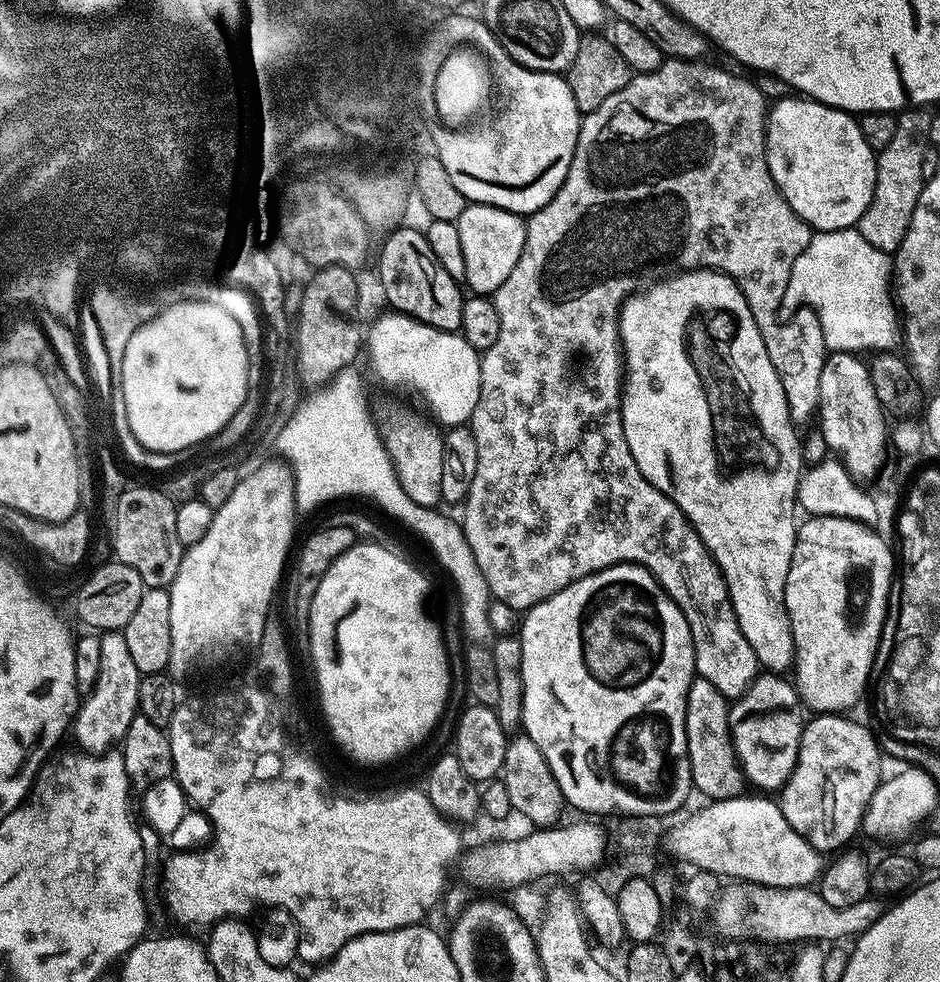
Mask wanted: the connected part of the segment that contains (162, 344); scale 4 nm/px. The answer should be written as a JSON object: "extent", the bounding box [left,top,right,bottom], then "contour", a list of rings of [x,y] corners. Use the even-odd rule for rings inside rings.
{"extent":[122,300,249,453],"contour":[[[183,300],[178,304],[172,304],[160,310],[152,320],[146,321],[134,330],[133,337],[126,345],[125,357],[122,358],[122,387],[126,394],[126,413],[130,420],[130,429],[138,442],[152,451],[182,451],[187,453],[195,444],[200,444],[203,440],[208,440],[211,436],[216,436],[228,423],[235,421],[235,412],[240,410],[249,399],[248,389],[248,356],[246,352],[246,342],[243,341],[242,330],[239,329],[238,322],[222,310],[221,306],[211,305],[210,302],[200,300]]]}

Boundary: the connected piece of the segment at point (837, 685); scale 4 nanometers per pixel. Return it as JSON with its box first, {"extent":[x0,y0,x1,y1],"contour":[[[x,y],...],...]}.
{"extent":[784,515,894,714],"contour":[[[809,515],[806,522],[804,524],[801,523],[799,527],[796,529],[796,545],[794,546],[794,558],[790,562],[790,574],[786,574],[786,594],[784,595],[784,601],[786,602],[786,610],[788,611],[788,617],[790,618],[790,630],[792,631],[792,637],[794,638],[794,654],[796,655],[794,661],[794,673],[796,672],[796,676],[794,675],[794,687],[797,694],[800,695],[800,703],[803,705],[805,709],[809,713],[812,714],[844,714],[849,710],[847,708],[852,708],[856,703],[860,700],[860,695],[863,694],[864,691],[868,688],[868,679],[872,676],[872,663],[876,660],[876,651],[880,648],[880,635],[884,632],[884,619],[888,616],[888,595],[893,595],[894,592],[894,584],[892,588],[892,560],[894,564],[894,552],[888,549],[888,544],[883,540],[882,537],[879,536],[878,533],[874,532],[869,525],[861,524],[858,521],[847,520],[845,517],[828,517],[828,516],[811,516]]]}

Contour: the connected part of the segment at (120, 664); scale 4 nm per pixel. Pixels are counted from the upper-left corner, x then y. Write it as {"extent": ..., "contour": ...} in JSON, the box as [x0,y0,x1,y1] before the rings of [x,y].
{"extent":[74,631,140,754],"contour":[[[105,631],[100,636],[102,658],[98,665],[96,685],[87,693],[88,701],[81,703],[76,709],[74,732],[81,749],[93,754],[109,751],[124,739],[126,730],[132,719],[140,711],[138,706],[138,686],[140,671],[134,666],[134,657],[126,646],[123,631]]]}

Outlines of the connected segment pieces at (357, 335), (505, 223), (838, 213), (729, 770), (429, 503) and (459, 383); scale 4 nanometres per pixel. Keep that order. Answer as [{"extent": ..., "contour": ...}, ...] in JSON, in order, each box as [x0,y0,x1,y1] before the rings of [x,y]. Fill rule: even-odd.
[{"extent":[294,264,362,386],"contour":[[[340,264],[317,268],[311,274],[300,296],[300,325],[295,325],[294,340],[296,336],[301,378],[311,386],[322,386],[362,352],[362,328],[360,332],[360,316],[356,313],[360,288],[356,285],[357,273]]]},{"extent":[455,203,526,297],"contour":[[[469,203],[455,221],[458,239],[462,241],[462,259],[466,262],[463,283],[467,291],[478,296],[491,297],[510,278],[510,270],[518,266],[522,246],[526,242],[526,220],[523,215],[507,212],[489,204]]]},{"extent":[764,94,877,232],"contour":[[[794,94],[785,100],[775,101],[775,103],[769,107],[768,124],[764,129],[766,130],[766,142],[764,143],[766,146],[766,162],[770,166],[770,174],[778,186],[782,198],[786,198],[786,202],[790,202],[794,214],[801,216],[801,218],[808,223],[808,227],[816,232],[829,232],[830,230],[857,227],[857,224],[874,198],[877,158],[877,153],[873,151],[872,147],[867,144],[866,138],[863,137],[859,119],[857,119],[853,113],[843,112],[840,108],[832,108],[829,104],[819,104],[816,100],[801,98],[799,95]]]},{"extent":[686,679,746,801],"contour":[[[693,679],[686,698],[686,742],[692,771],[692,786],[709,801],[729,800],[745,791],[746,781],[732,745],[728,725],[729,701],[710,682]]]},{"extent":[382,404,444,508],"contour":[[[404,404],[394,405],[385,414],[384,424],[382,420],[382,439],[402,490],[406,490],[406,494],[410,494],[418,506],[436,508],[441,503],[444,438],[441,429],[425,416],[419,416],[414,409]]]},{"extent":[366,314,481,426],"contour":[[[391,314],[380,316],[366,332],[366,352],[372,355],[372,362],[384,380],[413,384],[424,395],[426,403],[432,407],[431,415],[444,426],[464,426],[474,414],[474,406],[478,406],[480,397],[480,358],[481,353],[466,342],[459,332],[443,332],[434,326],[415,320],[413,316]]]}]

